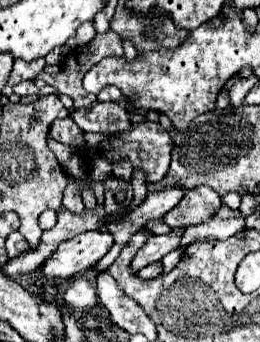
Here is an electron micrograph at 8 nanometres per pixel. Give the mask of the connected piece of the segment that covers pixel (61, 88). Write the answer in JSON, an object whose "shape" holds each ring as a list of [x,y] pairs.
{"shape":[[[113,31],[95,35],[95,39],[91,39],[87,45],[71,49],[69,55],[61,63],[61,73],[57,73],[57,75],[41,73],[39,77],[47,85],[53,85],[59,93],[71,97],[73,107],[77,109],[77,107],[83,107],[81,98],[91,97],[82,85],[82,79],[87,73],[87,69],[105,57],[123,57],[123,41]]]}

